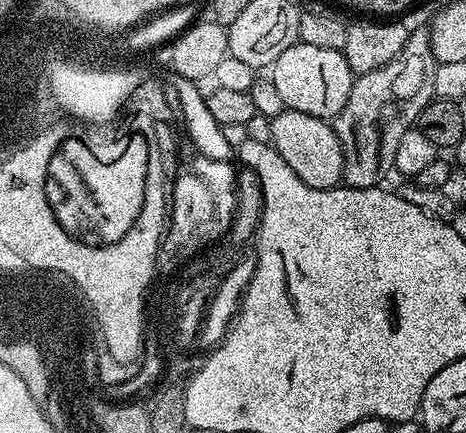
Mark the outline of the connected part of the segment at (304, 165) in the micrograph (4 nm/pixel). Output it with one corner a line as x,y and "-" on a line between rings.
287,108
270,121
272,124
270,144
305,184
319,190
330,190
341,185
344,177
344,153
336,135
335,125
331,121
318,116
306,116
306,112

